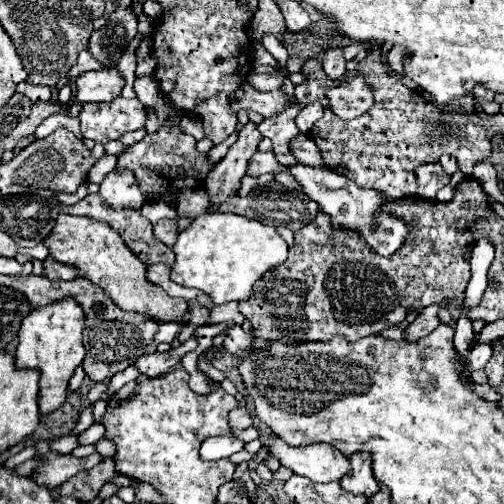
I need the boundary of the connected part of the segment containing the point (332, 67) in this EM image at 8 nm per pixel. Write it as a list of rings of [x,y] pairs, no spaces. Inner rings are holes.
[[[330,49],[328,51],[328,55],[322,59],[322,69],[334,81],[338,81],[340,77],[344,77],[344,73],[348,71],[346,69],[346,59],[342,57],[342,53],[338,49]]]

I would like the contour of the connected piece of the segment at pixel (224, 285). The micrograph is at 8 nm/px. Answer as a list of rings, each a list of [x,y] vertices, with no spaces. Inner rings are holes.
[[[204,213],[196,217],[186,231],[178,235],[176,245],[172,247],[176,253],[176,263],[172,267],[172,281],[184,287],[196,287],[204,293],[208,293],[214,301],[214,305],[228,303],[228,301],[242,301],[252,295],[254,283],[270,269],[278,267],[278,263],[284,263],[288,257],[288,245],[278,235],[278,231],[270,225],[264,225],[256,219],[240,217],[236,213]]]

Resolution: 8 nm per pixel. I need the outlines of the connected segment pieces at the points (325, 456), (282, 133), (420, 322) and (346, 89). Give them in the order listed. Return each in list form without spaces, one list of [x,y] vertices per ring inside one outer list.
[[[276,433],[266,435],[268,455],[276,457],[284,467],[290,467],[294,473],[310,477],[316,483],[328,483],[342,479],[350,467],[348,457],[344,457],[330,443],[306,443],[304,447],[288,447],[284,439]]]
[[[298,103],[290,105],[284,113],[276,115],[276,117],[268,117],[258,125],[258,131],[264,137],[270,137],[274,143],[274,155],[288,155],[288,143],[298,135],[298,127],[294,123],[298,111]]]
[[[434,303],[434,305],[428,305],[420,311],[420,315],[414,319],[414,323],[410,323],[410,327],[406,329],[406,339],[412,341],[412,339],[420,339],[424,335],[428,335],[432,329],[436,329],[440,325],[440,319],[438,319],[438,313],[440,309],[446,307],[444,303]]]
[[[362,75],[346,79],[342,85],[326,91],[330,108],[340,119],[354,119],[368,111],[374,103],[372,91]]]

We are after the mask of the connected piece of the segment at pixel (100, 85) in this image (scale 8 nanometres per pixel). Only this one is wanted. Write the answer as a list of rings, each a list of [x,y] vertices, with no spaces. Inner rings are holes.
[[[100,69],[100,71],[86,71],[76,77],[76,95],[72,103],[100,103],[112,101],[120,95],[124,87],[124,77],[118,69]]]

